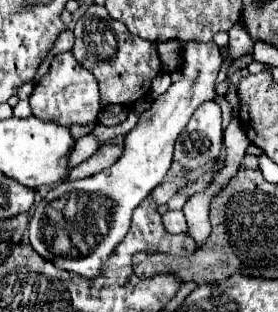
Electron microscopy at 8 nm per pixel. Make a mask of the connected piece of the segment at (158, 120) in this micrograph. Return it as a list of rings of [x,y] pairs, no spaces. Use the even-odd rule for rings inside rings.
[[[242,20],[230,28],[226,58],[222,58],[222,52],[216,44],[186,42],[182,48],[182,78],[172,84],[162,96],[158,96],[152,102],[150,110],[140,114],[138,124],[124,138],[124,152],[118,162],[90,178],[74,182],[64,180],[58,188],[50,190],[46,198],[40,200],[40,204],[34,208],[28,224],[32,248],[58,268],[80,274],[86,280],[98,278],[112,250],[124,240],[134,208],[164,180],[172,164],[176,138],[182,134],[194,108],[208,100],[216,102],[218,92],[214,84],[220,68],[226,62],[234,62],[248,52],[252,52],[252,38]],[[58,204],[62,204],[62,210],[52,208]]]

